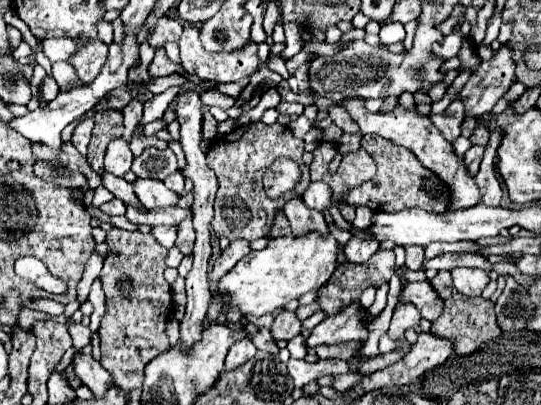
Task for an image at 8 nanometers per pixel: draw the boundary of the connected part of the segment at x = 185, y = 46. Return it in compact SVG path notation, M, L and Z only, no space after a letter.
M186 27L180 41L180 63L188 75L216 83L240 81L258 69L258 45L254 41L232 53L206 53L200 43L198 27Z

